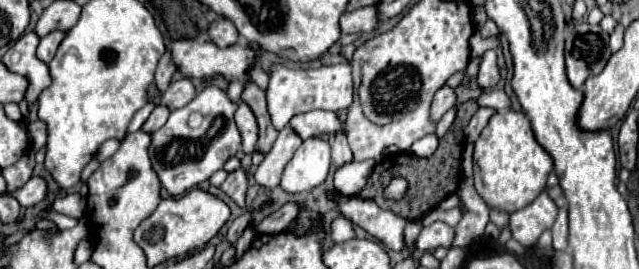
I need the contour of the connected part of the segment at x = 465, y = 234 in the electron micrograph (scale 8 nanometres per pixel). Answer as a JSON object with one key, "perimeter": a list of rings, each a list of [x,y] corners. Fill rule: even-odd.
{"perimeter":[[[466,178],[456,194],[466,204],[468,212],[462,216],[462,220],[456,226],[454,246],[468,246],[470,242],[478,240],[484,234],[484,228],[488,224],[488,206],[474,190],[472,178]]]}

